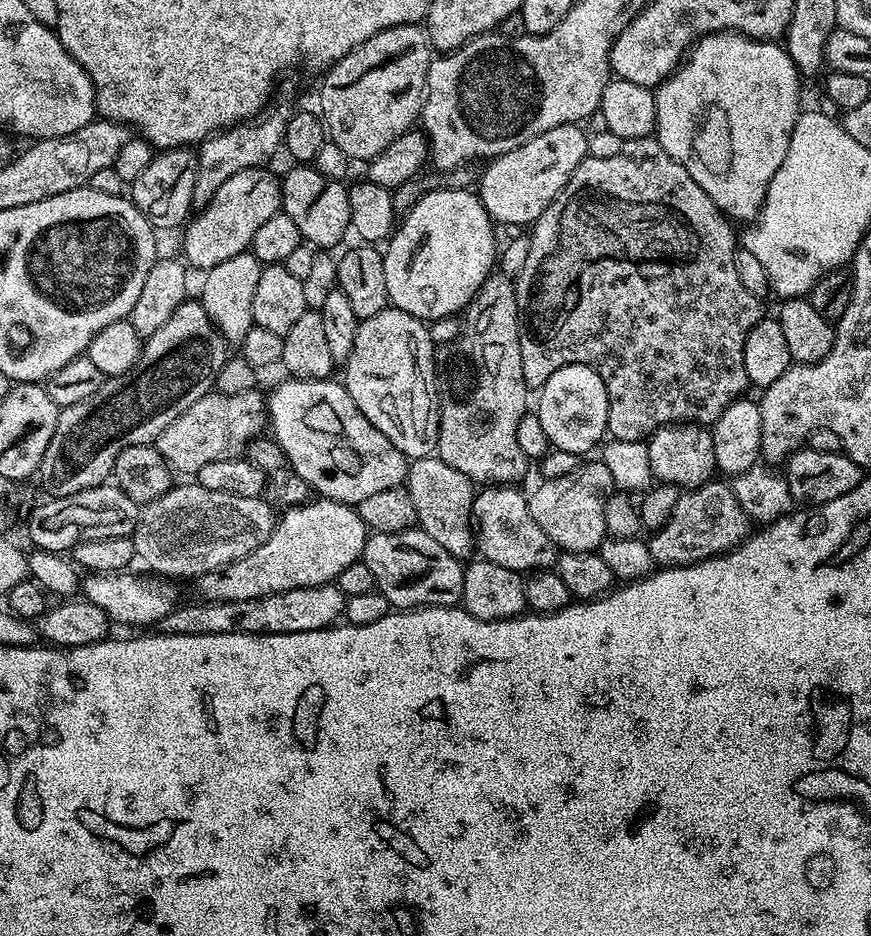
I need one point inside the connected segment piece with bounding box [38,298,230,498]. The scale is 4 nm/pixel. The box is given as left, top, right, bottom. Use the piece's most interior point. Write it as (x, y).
(178, 364)

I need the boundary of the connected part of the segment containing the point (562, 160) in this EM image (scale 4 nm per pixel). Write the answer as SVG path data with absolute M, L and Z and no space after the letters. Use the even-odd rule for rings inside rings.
M579 123L563 124L530 138L530 142L514 150L491 157L484 164L488 164L484 173L478 176L478 195L488 215L497 225L535 224L546 206L564 189L574 170L589 156L588 138L589 133Z

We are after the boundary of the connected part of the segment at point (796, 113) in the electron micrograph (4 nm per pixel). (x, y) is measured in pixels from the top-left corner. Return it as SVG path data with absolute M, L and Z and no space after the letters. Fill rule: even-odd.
M710 32L707 36L701 36L692 45L680 67L672 75L666 77L660 83L659 88L655 89L656 131L654 138L662 146L662 150L666 150L666 154L670 154L670 158L674 158L674 162L686 166L686 174L690 174L690 178L694 178L694 182L698 182L698 186L702 186L702 190L706 190L706 194L710 194L714 206L718 206L729 220L733 222L755 221L764 204L766 190L770 186L778 166L782 166L782 162L786 162L786 150L790 150L790 134L794 134L796 119L799 118L802 111L800 83L802 83L800 71L794 66L787 48L779 43L771 40L752 40L748 36L743 36L741 32Z

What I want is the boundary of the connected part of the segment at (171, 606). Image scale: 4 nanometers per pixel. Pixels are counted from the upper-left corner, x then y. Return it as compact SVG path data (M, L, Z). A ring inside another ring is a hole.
M135 571L123 572L97 572L88 574L82 580L83 599L94 602L108 615L109 621L116 624L133 624L136 630L144 630L147 624L159 625L166 614L170 614L178 607L176 601L175 583L164 578L157 578L152 574L135 576Z

